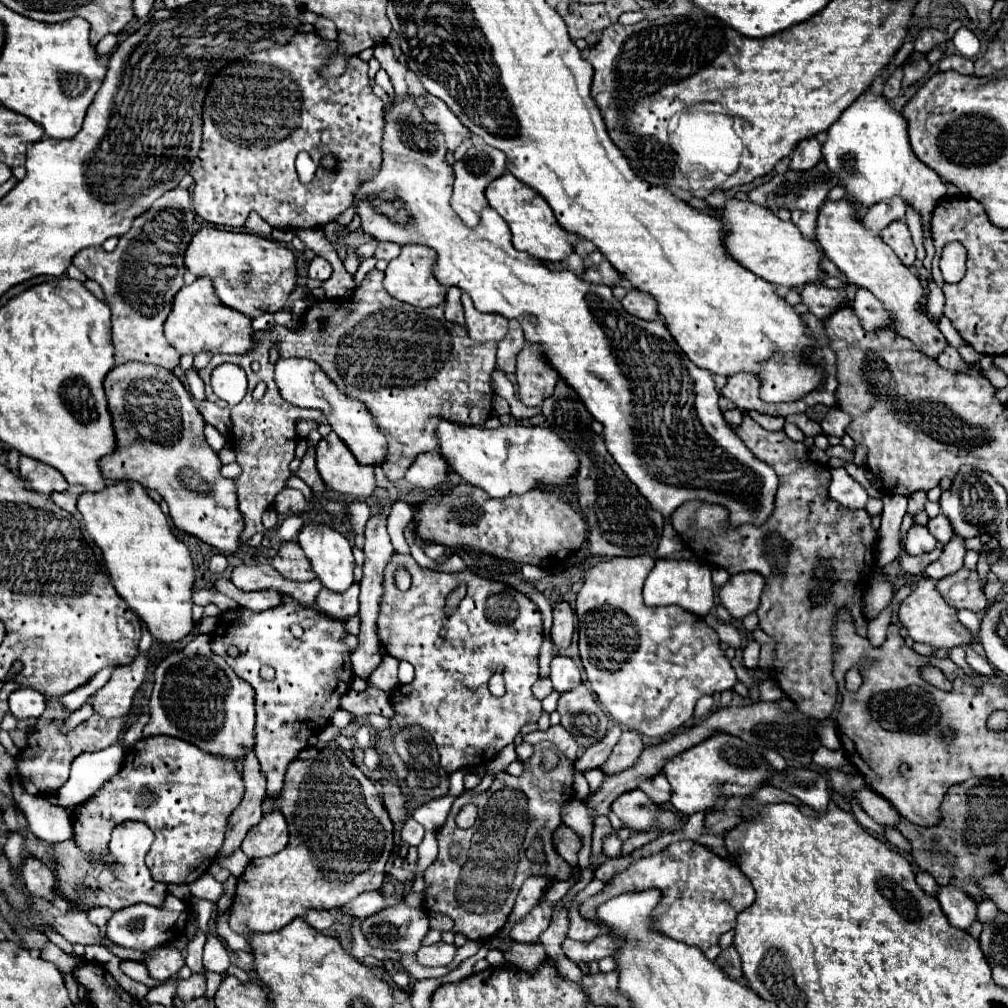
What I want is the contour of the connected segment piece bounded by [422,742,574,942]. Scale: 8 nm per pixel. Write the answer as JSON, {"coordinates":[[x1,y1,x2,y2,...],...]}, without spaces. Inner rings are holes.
{"coordinates":[[546,742,536,744,534,746,534,754,532,758,524,764,524,774,522,776,510,776,506,772,498,772,494,776,494,782,490,786,490,794,478,794,478,796,468,796,462,794,460,798,456,798,456,802,452,804,452,810,448,814,446,824,436,832,436,840,438,840,438,858,428,866,428,870,424,872,424,908,428,914,446,914,454,920,454,932,462,932,466,934,470,940,478,940,480,938,488,938,494,936,508,920,508,914,514,908,516,896,524,884,526,878,530,876,546,876,550,882,562,882,562,880,570,880,572,878,572,866,554,850,552,846,552,832,562,824,560,820,560,810,562,806,572,798,572,764,560,756,558,766,546,770,542,764,542,750,546,748],[464,804,476,804,478,806,478,818,476,824,468,830,460,830,454,822,458,810],[558,804,558,816,550,816,550,808,554,808],[534,836,542,836,544,842,544,850,546,850,546,858,548,862,544,866,532,864,524,852,528,848,528,844,534,840]]}

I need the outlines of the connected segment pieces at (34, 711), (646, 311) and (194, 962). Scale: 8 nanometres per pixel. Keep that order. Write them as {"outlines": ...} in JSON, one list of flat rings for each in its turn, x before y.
{"outlines":[[[18,688,10,694,10,712,18,720,28,720,28,718,38,718,44,712,46,706,46,696,42,692,34,692,34,688]],[[632,288,624,298,622,298,622,306,636,318,642,320,660,320,658,316,658,302,654,300,654,296]],[[198,930,198,934,194,936,194,940,188,946,188,956,186,956,186,966,192,972,204,972,204,966,202,966,202,948,204,948,204,942,206,942,206,936,204,936,202,930]]]}

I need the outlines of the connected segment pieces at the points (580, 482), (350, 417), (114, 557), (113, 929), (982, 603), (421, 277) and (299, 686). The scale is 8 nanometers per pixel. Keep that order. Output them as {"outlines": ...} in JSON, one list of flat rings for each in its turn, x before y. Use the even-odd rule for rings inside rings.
{"outlines":[[[560,378,556,384,556,392,544,400,542,414,546,416,548,428,560,434,560,438,576,452,580,460,580,468,576,474,578,502,588,520,590,534,588,534,588,548,580,550,580,554,576,556,580,560,584,560,586,552,600,556,644,556,644,554,656,556,664,518,626,478,626,474,608,454,604,438,590,428,594,418,580,400,578,392,574,392,574,388,570,388]],[[282,358,276,364,274,372,276,386,280,394,294,406,300,408,318,408,324,412,328,424,332,430,344,440,344,444,350,448,350,452,356,456,356,460,364,466,382,466,388,456,388,444,386,438,380,434,374,418,366,410,366,406,354,398,348,398,342,394,322,372,322,368,308,360,308,358]],[[122,480,118,484,106,486,102,492,84,492,77,500,77,509,82,514,83,529,92,536,96,546,102,550,104,564,108,568,110,580,116,592,126,600,130,610,134,610,148,626,152,636,160,642,176,642,192,632,192,584,194,566,188,548,172,534,170,522,160,510,160,506,148,496,142,484]],[[166,894,162,908,154,908,150,904,132,904,130,908,122,908,122,912,114,912,114,916,106,926,106,936,118,946,146,952,150,948,156,948,170,940,180,938,184,932,186,920,188,920,188,904,172,894]],[[966,568,938,580,936,590,956,610,966,608,972,612,982,612,986,608,986,598,984,598,984,592,980,590,978,574]],[[416,244,402,246,400,256,388,262,386,278,384,278,384,288,396,300,408,302,412,306,420,306,420,308,440,306,444,302,444,298,446,298,448,288,444,284,438,284,438,280,434,276,434,264,436,264,436,252,432,248,416,246]],[[294,601,260,613,254,613,244,608,229,610,224,612,220,616,220,620,218,620,218,626,216,626,214,636,212,636,212,650,216,654,220,654,234,668,234,672,240,678,244,678,246,682,250,682,252,688,256,690,256,744,254,744,254,752,256,752,256,756,260,760,264,776,268,778,268,796,276,796,282,790,284,774,286,774,288,764,306,746,308,738,312,734,320,732,320,728,324,728,330,722,332,712,340,708,340,698,350,688,350,682,352,682,354,674,352,674,352,664,350,664,350,650,342,642,344,632,346,630,344,630,342,622,330,620,330,618,322,616,320,612,316,612,314,608,308,608,308,606],[292,624,304,626,302,638,294,638,290,634],[230,644,238,646,238,650,240,650,238,658,228,656,226,648],[262,664,268,664,268,666,272,666,276,670,274,680,268,682,258,674]]]}

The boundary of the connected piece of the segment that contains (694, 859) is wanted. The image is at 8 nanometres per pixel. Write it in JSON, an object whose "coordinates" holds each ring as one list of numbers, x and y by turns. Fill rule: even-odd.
{"coordinates":[[682,840,670,844,666,850,650,858,634,862,628,870,616,874,612,880,608,880,606,888,600,894,588,898,580,906,580,914,584,918,598,920,596,918,598,904,626,890,648,888,658,888,664,894,662,902,654,910,652,918,654,928,662,930,666,936,674,940,698,946,702,951,710,946,716,946,720,936,734,928,736,914,754,902,754,888,734,862,720,858,716,852,698,842]]}

